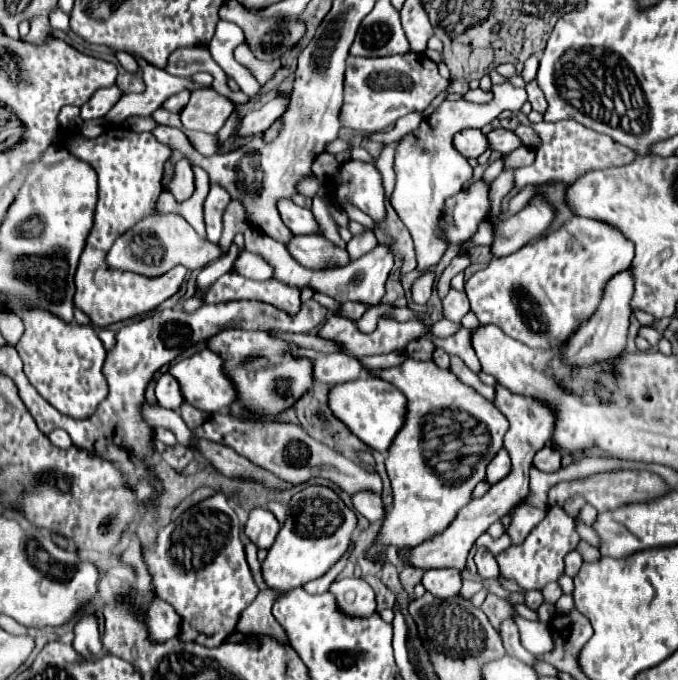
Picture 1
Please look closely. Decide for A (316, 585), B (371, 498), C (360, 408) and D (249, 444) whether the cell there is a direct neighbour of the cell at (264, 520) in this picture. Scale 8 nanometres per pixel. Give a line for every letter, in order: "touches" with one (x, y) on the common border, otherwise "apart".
A: apart
B: apart
C: apart
D: apart

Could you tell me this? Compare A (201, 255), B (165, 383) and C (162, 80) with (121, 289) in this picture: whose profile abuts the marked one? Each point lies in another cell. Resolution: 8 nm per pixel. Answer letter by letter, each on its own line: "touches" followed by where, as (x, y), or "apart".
A: touches (134, 271)
B: apart
C: touches (116, 125)

